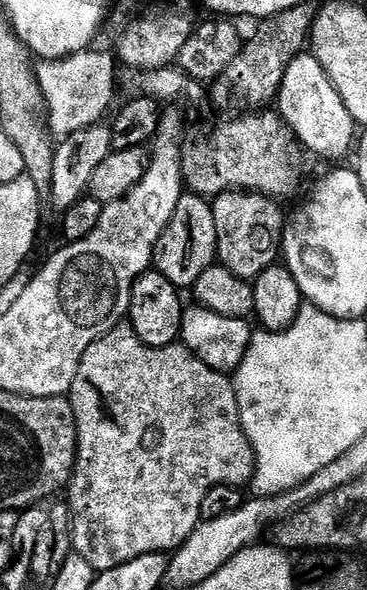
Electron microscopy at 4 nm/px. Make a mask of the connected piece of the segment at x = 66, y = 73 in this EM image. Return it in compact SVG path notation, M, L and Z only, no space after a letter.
M97 50L82 51L64 59L43 61L36 70L46 109L47 129L58 140L99 125L111 113L118 92L118 72L113 58Z

